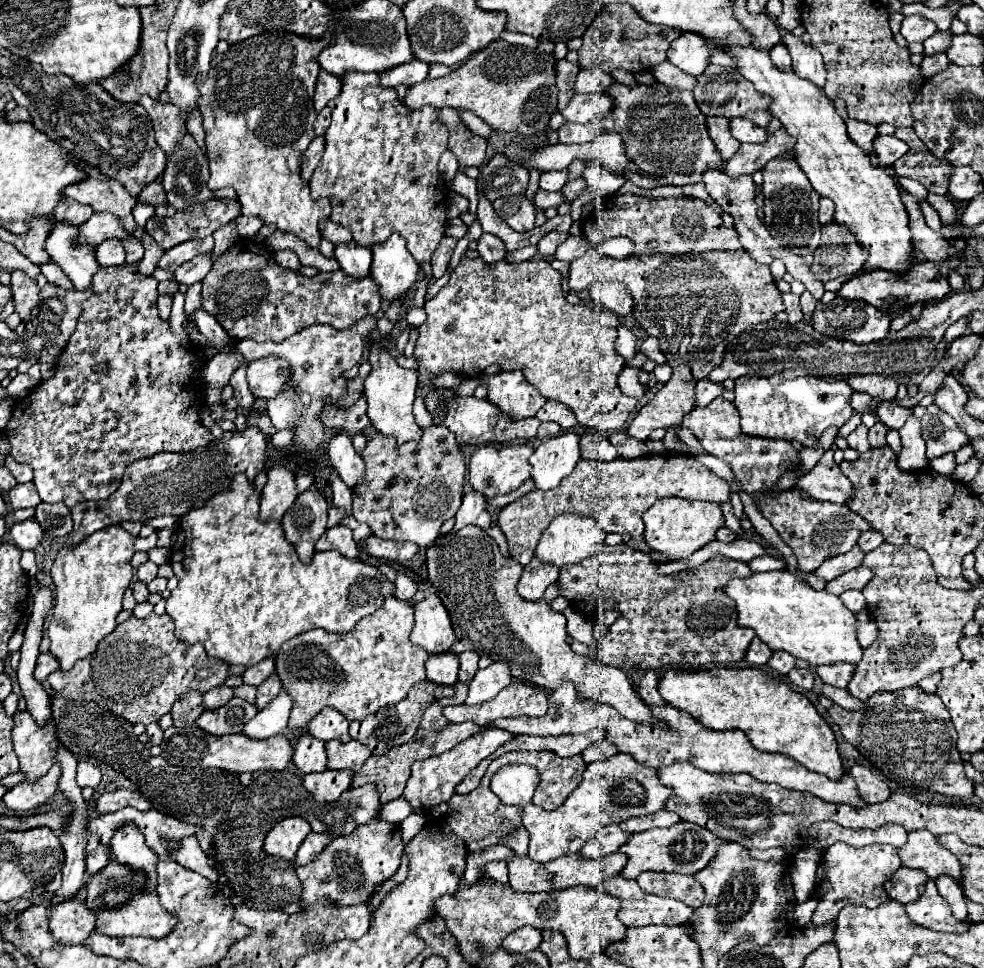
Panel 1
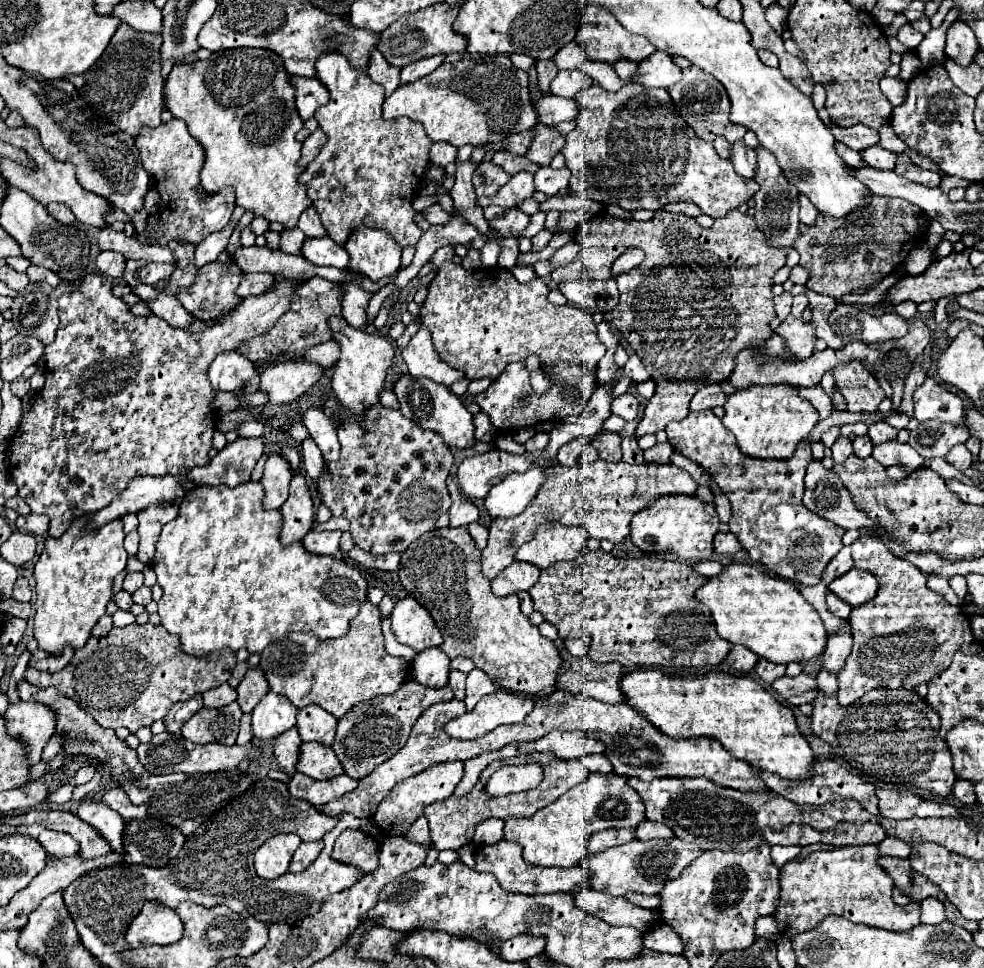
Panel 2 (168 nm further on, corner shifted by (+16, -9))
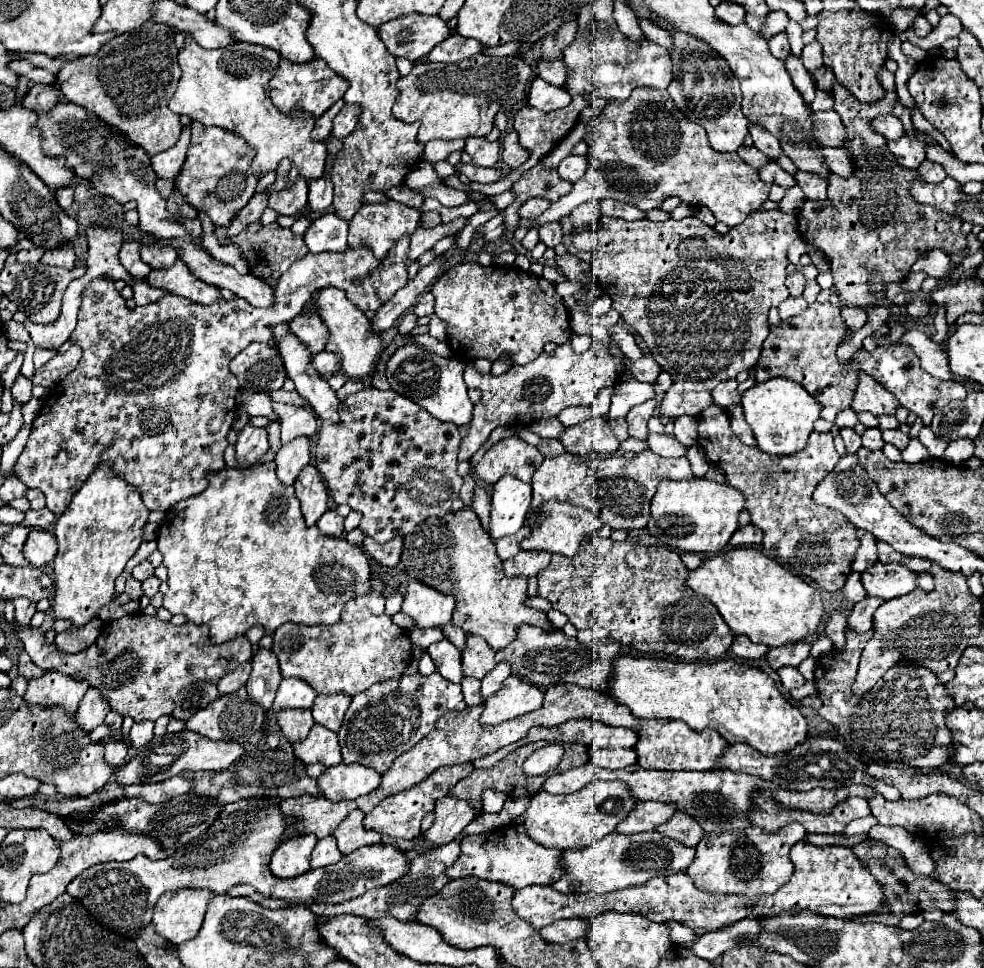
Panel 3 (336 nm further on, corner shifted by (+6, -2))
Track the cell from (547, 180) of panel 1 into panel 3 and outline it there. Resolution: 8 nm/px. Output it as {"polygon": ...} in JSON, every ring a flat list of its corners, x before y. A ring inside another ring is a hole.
{"polygon":[[570,154,568,158,564,158,560,162,558,174,560,174,560,178,564,178,568,182,578,182,578,178,582,178,582,174,586,174,588,168,590,168,588,156,574,156,574,154]]}

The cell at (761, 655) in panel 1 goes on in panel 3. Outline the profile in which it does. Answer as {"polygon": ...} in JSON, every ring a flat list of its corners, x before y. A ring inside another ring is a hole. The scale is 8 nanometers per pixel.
{"polygon":[[738,634,738,636,734,638,730,650,732,650,736,656,740,656,740,658,756,660,756,658,762,658,770,648,768,648,766,644,754,644,754,642,750,642,750,638]]}

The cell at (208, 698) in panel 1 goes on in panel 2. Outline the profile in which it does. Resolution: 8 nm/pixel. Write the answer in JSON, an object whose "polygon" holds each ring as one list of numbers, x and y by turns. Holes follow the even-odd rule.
{"polygon":[[224,683,212,691,204,691,202,693,202,699,204,699,204,707,206,709,216,709,216,707,224,707,224,705,230,705,236,701,236,691]]}

